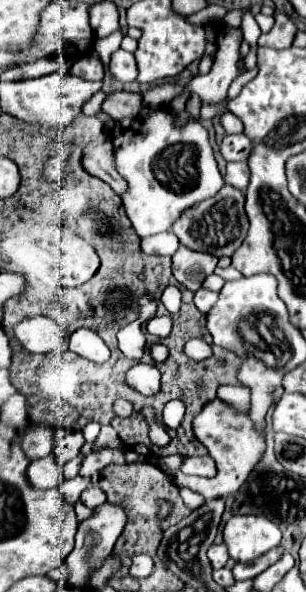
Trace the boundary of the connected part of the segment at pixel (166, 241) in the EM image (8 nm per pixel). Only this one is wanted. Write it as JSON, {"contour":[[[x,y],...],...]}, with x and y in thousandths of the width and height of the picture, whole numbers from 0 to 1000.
{"contour":[[[562,390],[490,397],[464,404],[464,424],[490,431],[569,431],[582,414],[588,414],[582,400]]]}

